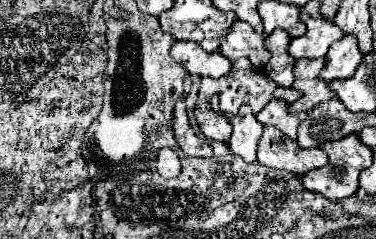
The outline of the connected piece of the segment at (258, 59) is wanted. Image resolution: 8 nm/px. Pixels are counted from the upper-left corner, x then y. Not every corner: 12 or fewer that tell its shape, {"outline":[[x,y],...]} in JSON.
{"outline":[[234,21],[220,53],[230,61],[246,57],[260,71],[270,59],[264,37]]}

